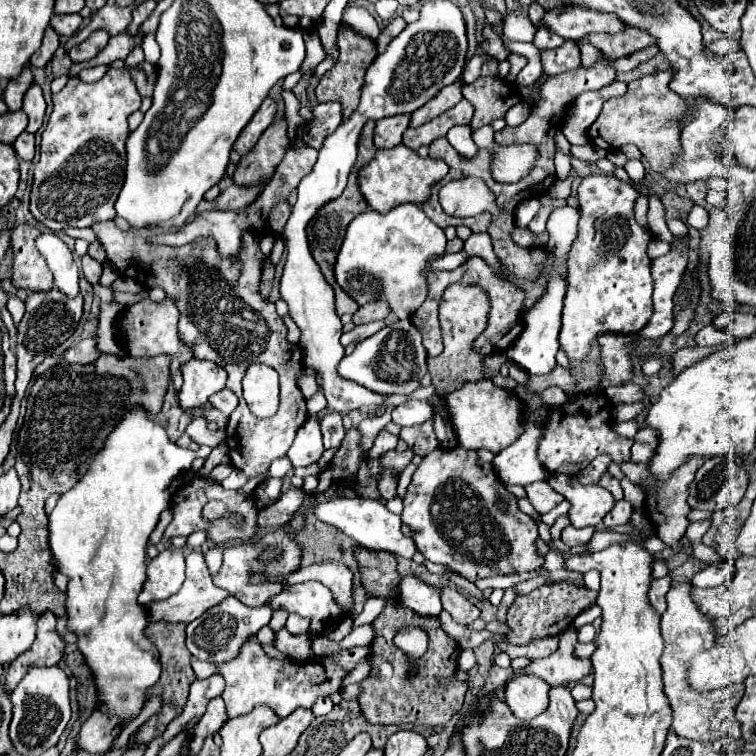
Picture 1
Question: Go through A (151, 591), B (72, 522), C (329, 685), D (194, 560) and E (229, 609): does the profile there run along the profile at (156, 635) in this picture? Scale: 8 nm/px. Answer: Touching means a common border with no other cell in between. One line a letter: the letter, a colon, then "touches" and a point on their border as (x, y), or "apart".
A: apart
B: touches (159, 658)
C: touches (192, 668)
D: touches (168, 622)
E: touches (185, 642)

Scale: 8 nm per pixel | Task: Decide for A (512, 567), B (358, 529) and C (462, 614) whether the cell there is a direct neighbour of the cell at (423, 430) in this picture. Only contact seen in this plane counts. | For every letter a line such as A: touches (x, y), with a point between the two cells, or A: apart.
A: touches (431, 451)
B: apart
C: apart

